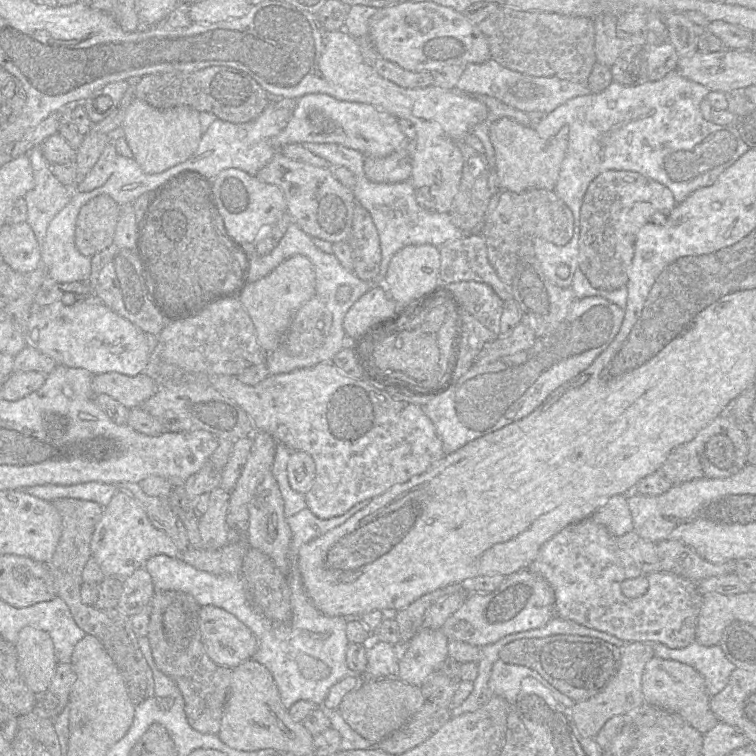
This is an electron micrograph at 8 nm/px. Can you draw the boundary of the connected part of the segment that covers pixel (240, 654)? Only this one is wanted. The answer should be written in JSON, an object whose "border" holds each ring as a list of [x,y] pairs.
{"border":[[[201,606],[201,641],[210,659],[218,665],[235,668],[253,658],[258,640],[233,614],[213,606]]]}

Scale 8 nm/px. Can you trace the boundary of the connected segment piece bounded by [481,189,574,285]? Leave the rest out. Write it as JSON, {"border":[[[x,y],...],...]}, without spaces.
{"border":[[[531,189],[522,193],[503,191],[496,209],[486,217],[481,234],[491,266],[503,282],[512,285],[523,236],[532,239],[540,237],[557,246],[564,246],[571,240],[573,230],[573,214],[553,190]]]}

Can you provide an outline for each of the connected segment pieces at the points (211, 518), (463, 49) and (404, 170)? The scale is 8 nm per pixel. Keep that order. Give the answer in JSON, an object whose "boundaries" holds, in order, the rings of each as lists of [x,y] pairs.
{"boundaries":[[[[221,487],[209,492],[209,504],[206,512],[198,518],[198,527],[203,547],[218,549],[232,541],[232,531],[226,518],[230,492]]],[[[403,2],[377,9],[369,20],[368,34],[379,54],[412,72],[435,72],[454,64],[477,64],[490,59],[489,45],[477,25],[472,24],[463,13],[433,2]]],[[[411,143],[408,149],[395,151],[384,157],[366,156],[366,177],[374,183],[400,183],[409,181],[412,173]]]]}

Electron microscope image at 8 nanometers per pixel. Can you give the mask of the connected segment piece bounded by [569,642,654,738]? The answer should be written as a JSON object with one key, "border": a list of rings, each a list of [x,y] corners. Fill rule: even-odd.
{"border":[[[633,642],[620,649],[622,653],[619,670],[607,687],[590,699],[575,703],[569,710],[577,730],[583,737],[595,738],[610,718],[630,715],[645,704],[642,677],[646,664],[654,657],[654,651],[649,644],[642,642]]]}

